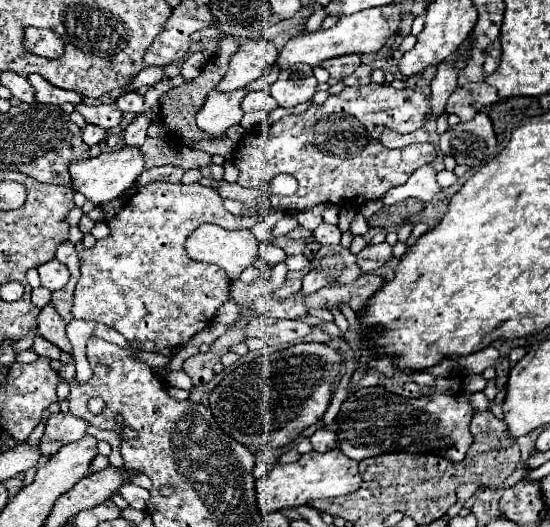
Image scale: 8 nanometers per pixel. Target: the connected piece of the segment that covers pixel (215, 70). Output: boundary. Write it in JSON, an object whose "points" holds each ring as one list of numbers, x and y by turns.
{"points":[[224,34,224,36,220,38,220,50,218,50,218,54,214,54,212,58,208,58,208,62,202,66,200,74,198,74,194,80,186,82,186,84,182,84,182,86,178,86,178,88,170,88,168,92,164,92,164,94,160,96,160,122,168,126,172,138,176,138,176,140,190,140,190,142,186,142,188,146,194,146,196,140,214,140,214,138,216,138,216,136,208,136,206,132,202,132,202,130,196,126,196,112,202,108,208,92,210,92,212,88,216,88,218,82,224,78,224,74,226,74,226,70,228,70,230,56,236,52,238,46,240,46,240,42,238,42,232,34]]}

